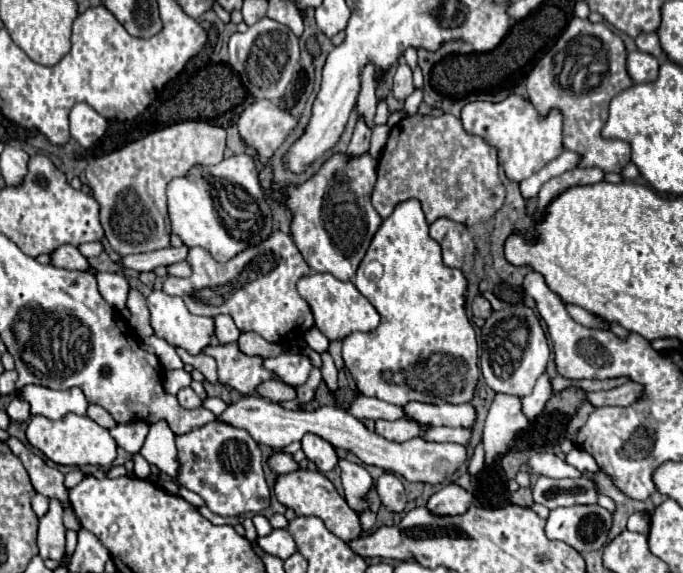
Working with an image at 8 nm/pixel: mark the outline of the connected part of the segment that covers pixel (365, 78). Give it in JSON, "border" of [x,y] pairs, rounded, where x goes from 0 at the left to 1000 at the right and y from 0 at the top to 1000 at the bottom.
{"border":[[[536,113],[530,124],[530,159],[524,169],[524,204],[533,208],[533,215],[545,225],[548,222],[548,201],[551,201],[551,152],[548,152],[548,117]]]}

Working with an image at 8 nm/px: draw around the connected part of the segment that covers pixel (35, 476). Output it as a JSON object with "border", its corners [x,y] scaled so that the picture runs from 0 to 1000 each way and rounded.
{"border":[[[15,763],[9,777],[18,784],[18,791],[32,805],[38,822],[44,825],[47,846],[56,860],[67,867],[85,867],[88,878],[100,881],[100,857],[94,850],[94,829],[85,818],[70,815],[59,798],[53,798],[47,787],[41,787],[23,763]]]}

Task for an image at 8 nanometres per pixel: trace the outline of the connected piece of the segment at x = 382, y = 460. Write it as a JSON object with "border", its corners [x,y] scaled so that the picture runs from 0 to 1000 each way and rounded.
{"border":[[[357,689],[348,703],[340,703],[322,728],[322,735],[331,735],[343,745],[360,749],[372,770],[381,777],[392,777],[398,784],[410,784],[425,777],[428,770],[439,770],[448,756],[460,756],[480,773],[486,773],[492,784],[504,784],[518,791],[530,808],[551,812],[559,818],[574,818],[577,825],[589,829],[597,839],[618,839],[618,843],[644,843],[656,836],[679,805],[682,805],[682,780],[671,773],[627,773],[618,770],[618,763],[580,773],[568,770],[551,752],[539,752],[530,735],[524,735],[518,724],[512,724],[507,714],[495,710],[466,710],[460,717],[422,717],[413,714],[407,703],[398,703],[392,696],[375,693],[375,689]]]}

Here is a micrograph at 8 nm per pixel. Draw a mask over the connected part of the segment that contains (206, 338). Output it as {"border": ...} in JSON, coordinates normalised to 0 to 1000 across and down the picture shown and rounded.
{"border":[[[225,504],[217,518],[225,581],[249,602],[269,606],[275,616],[296,616],[313,585],[313,557],[281,550],[264,518]]]}

